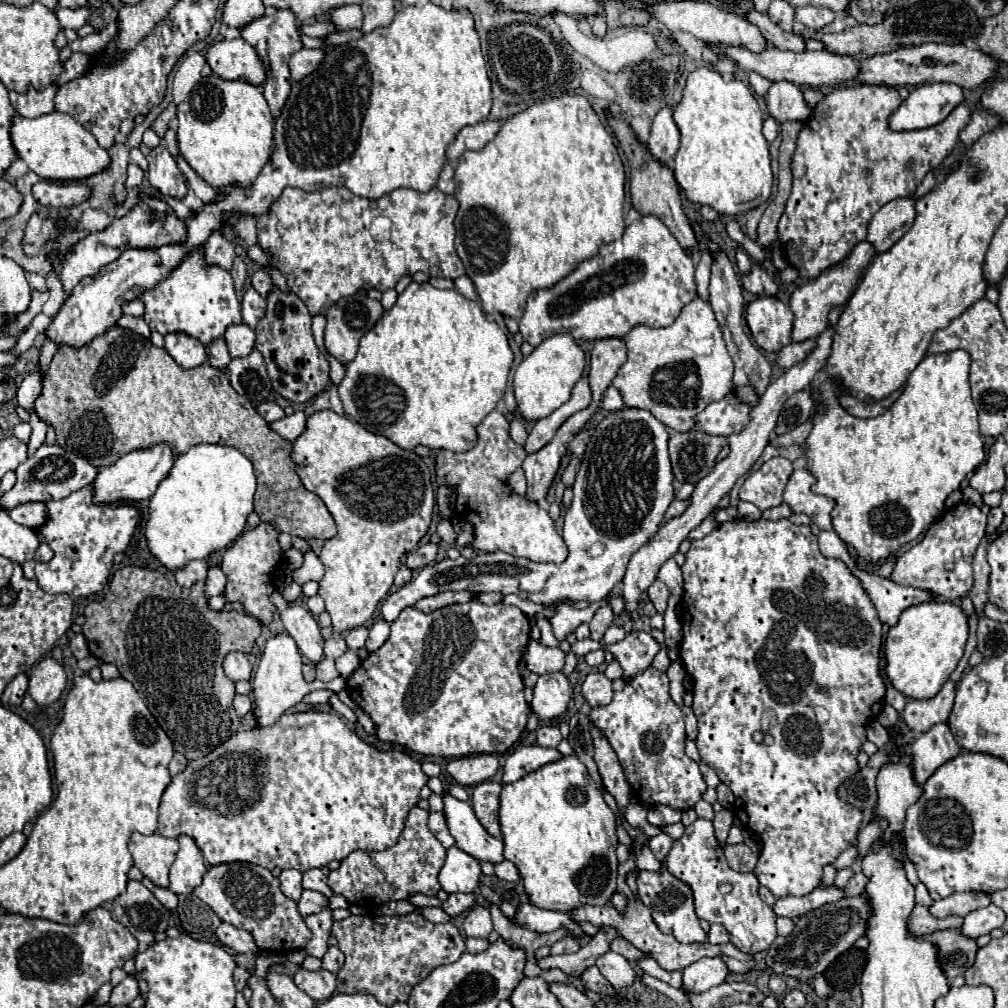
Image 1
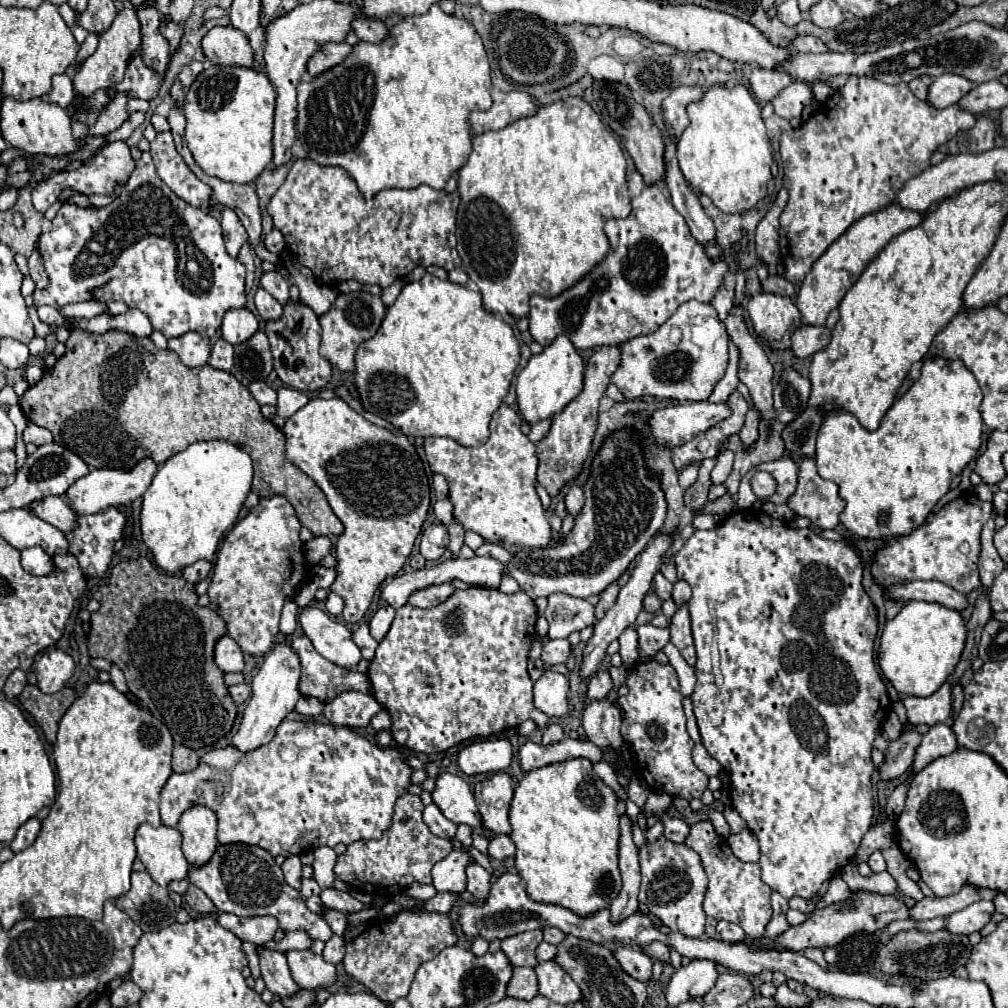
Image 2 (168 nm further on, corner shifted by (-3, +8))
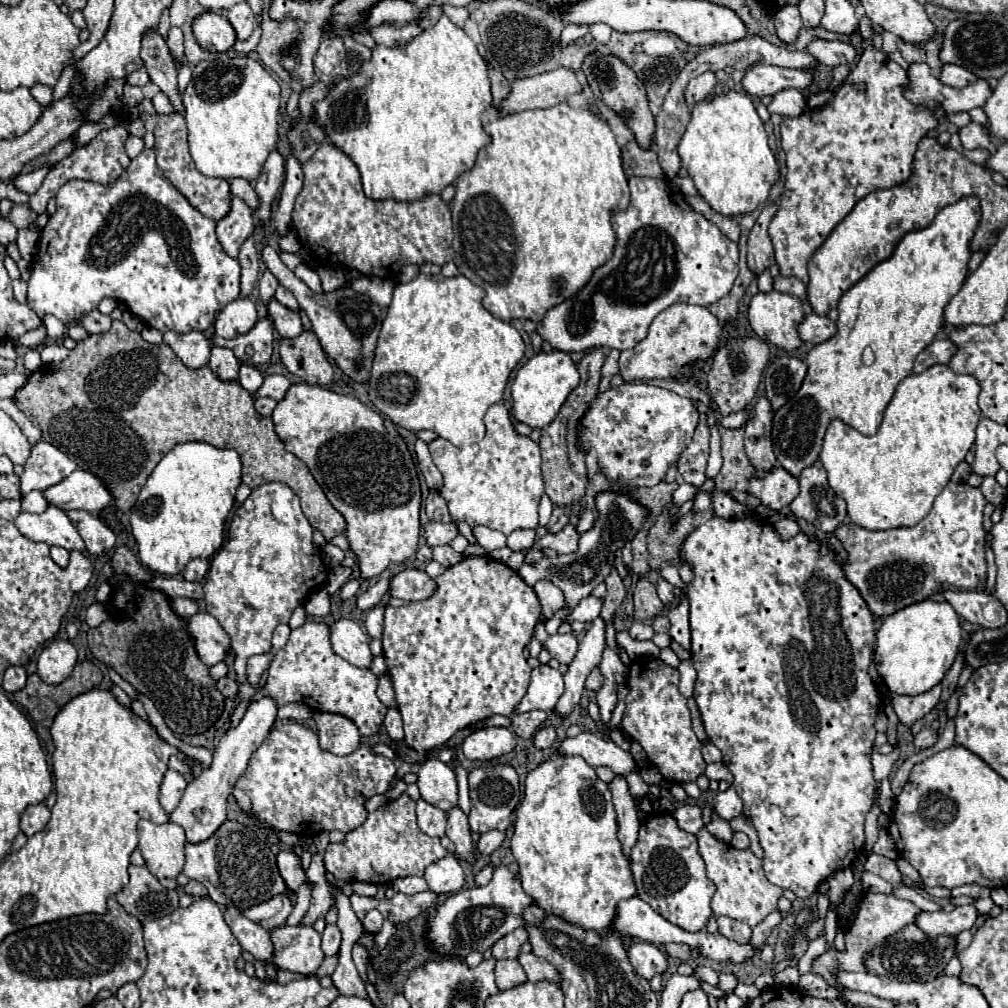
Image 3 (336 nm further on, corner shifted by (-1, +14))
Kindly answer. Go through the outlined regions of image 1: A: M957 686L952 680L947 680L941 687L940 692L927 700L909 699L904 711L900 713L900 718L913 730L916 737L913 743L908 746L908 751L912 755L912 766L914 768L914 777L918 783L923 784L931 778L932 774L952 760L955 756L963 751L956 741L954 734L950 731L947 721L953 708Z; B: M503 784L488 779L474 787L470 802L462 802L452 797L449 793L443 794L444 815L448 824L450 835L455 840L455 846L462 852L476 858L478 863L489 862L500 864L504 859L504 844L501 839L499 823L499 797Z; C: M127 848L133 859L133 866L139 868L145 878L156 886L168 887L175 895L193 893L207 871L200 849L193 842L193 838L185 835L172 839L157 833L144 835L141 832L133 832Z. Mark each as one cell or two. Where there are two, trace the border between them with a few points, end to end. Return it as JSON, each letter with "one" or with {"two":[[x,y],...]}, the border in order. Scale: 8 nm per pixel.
{"A":{"two":[[946,723],[943,721],[935,723],[916,736]]},"B":{"two":[[470,802],[473,813],[478,821],[492,835],[500,837]]},"C":{"two":[[177,839],[178,849],[168,870],[168,886]]}}

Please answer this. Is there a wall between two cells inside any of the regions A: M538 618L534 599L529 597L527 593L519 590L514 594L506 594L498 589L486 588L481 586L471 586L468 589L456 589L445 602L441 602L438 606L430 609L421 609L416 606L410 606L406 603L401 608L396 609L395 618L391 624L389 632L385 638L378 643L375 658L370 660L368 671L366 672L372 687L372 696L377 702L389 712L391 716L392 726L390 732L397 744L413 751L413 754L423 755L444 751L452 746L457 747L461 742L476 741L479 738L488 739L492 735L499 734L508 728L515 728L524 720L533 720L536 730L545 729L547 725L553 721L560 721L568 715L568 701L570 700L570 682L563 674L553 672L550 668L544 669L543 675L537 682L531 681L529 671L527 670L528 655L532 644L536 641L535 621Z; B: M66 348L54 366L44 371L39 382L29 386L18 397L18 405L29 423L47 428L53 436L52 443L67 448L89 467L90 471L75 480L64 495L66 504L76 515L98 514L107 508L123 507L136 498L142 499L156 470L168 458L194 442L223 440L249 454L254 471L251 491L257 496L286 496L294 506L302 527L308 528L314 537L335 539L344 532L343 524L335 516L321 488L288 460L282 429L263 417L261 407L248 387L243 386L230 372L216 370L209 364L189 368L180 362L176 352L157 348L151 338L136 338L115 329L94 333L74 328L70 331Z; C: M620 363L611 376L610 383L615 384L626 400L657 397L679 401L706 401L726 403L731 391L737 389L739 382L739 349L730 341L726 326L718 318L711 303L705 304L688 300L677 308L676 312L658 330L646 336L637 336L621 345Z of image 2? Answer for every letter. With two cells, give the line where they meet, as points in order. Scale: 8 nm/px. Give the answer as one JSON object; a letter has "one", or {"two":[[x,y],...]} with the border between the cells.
{"A":{"two":[[534,682],[533,704],[546,713],[551,720]]},"B":{"two":[[159,465],[148,457],[143,457],[128,470],[108,467],[90,469]]},"C":{"two":[[730,341],[727,344],[727,365],[724,374],[715,384],[706,401]]}}

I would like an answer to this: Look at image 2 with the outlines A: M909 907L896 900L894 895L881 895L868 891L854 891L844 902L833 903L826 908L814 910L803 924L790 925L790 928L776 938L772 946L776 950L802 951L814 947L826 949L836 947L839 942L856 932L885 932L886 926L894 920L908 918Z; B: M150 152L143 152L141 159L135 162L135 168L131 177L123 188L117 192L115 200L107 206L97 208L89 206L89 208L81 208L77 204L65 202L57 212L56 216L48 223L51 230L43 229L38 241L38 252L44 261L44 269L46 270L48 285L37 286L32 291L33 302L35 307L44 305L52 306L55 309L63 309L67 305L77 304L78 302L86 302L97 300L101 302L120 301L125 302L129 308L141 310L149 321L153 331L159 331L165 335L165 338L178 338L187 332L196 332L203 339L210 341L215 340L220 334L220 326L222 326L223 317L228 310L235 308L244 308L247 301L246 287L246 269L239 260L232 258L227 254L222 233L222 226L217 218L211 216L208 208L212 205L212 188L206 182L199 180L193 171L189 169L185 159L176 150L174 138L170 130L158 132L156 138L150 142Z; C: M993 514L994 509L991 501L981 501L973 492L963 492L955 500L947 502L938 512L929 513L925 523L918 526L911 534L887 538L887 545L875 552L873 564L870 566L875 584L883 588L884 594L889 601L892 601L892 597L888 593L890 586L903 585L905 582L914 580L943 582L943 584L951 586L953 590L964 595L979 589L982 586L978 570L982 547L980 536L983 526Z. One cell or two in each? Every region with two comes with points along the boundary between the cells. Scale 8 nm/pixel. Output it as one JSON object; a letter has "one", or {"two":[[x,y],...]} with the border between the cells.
{"A":"one","B":{"two":[[150,152],[156,174],[190,205],[207,209]]},"C":"one"}

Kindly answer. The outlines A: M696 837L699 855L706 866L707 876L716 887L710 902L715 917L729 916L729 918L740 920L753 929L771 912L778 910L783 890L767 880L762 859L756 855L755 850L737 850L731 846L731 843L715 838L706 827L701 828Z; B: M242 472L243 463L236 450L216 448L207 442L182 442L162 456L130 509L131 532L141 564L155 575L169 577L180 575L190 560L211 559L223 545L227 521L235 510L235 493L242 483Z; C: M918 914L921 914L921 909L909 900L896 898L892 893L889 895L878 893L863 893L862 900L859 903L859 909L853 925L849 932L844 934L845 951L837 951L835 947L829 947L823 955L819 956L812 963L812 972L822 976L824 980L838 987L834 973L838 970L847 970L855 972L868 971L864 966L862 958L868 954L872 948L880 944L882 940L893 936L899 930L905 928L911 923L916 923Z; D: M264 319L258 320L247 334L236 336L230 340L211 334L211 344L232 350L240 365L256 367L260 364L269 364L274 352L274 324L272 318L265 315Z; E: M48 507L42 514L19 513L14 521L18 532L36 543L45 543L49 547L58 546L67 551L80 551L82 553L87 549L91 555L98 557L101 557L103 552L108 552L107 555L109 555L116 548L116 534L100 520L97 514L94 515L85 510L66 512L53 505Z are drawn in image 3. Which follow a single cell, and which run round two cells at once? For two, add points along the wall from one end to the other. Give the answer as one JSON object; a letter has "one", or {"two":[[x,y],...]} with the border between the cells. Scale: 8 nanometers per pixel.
{"A":"one","B":"one","C":"one","D":"one","E":{"two":[[67,512],[68,519],[75,526],[76,532],[86,548]]}}

